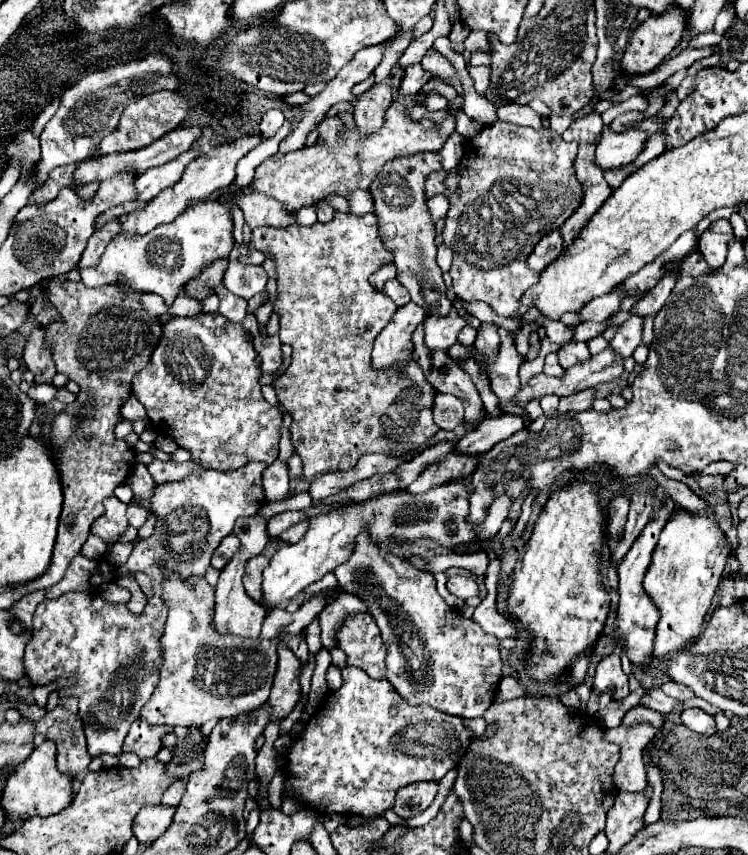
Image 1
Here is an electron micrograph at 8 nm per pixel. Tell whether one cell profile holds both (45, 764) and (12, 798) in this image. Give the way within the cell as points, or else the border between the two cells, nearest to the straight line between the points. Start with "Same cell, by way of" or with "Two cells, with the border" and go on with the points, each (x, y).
Same cell, by way of (34, 784)

